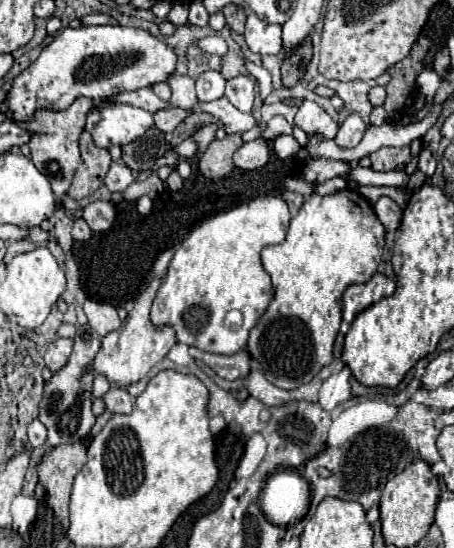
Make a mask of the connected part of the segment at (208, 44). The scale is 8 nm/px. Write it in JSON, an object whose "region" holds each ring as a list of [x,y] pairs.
{"region":[[[205,37],[205,39],[199,39],[197,45],[199,45],[203,51],[211,53],[211,55],[219,55],[219,57],[221,57],[221,55],[227,53],[227,43],[225,43],[221,37]]]}

